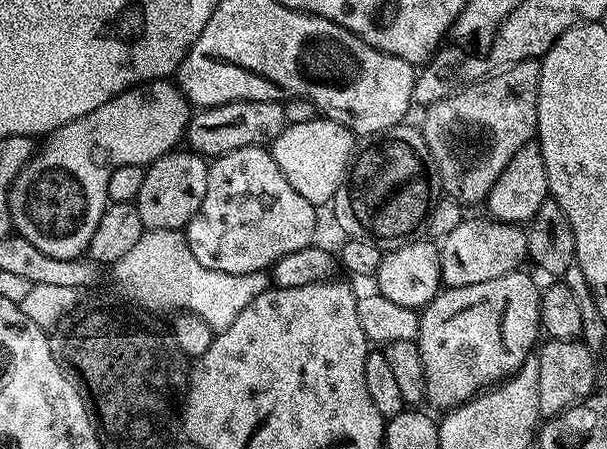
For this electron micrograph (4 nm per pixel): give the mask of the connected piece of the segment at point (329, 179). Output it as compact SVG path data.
M315 116L306 120L305 123L294 123L285 125L284 130L270 143L272 158L282 168L282 176L290 180L290 185L296 189L301 196L306 196L313 206L318 207L331 203L332 197L338 192L338 188L344 183L344 177L348 174L348 167L352 165L354 153L354 135L348 127L332 118Z

